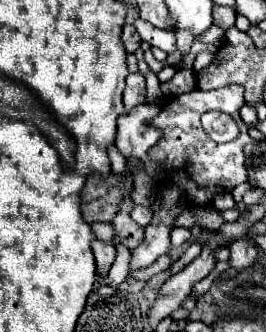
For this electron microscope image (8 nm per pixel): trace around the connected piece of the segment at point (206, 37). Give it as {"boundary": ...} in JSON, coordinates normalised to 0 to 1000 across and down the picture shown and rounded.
{"boundary":[[[793,78],[793,90],[763,96],[741,120],[763,127],[763,133],[808,133],[808,139],[831,139],[831,133],[838,133],[838,90],[831,90],[823,78]]]}

